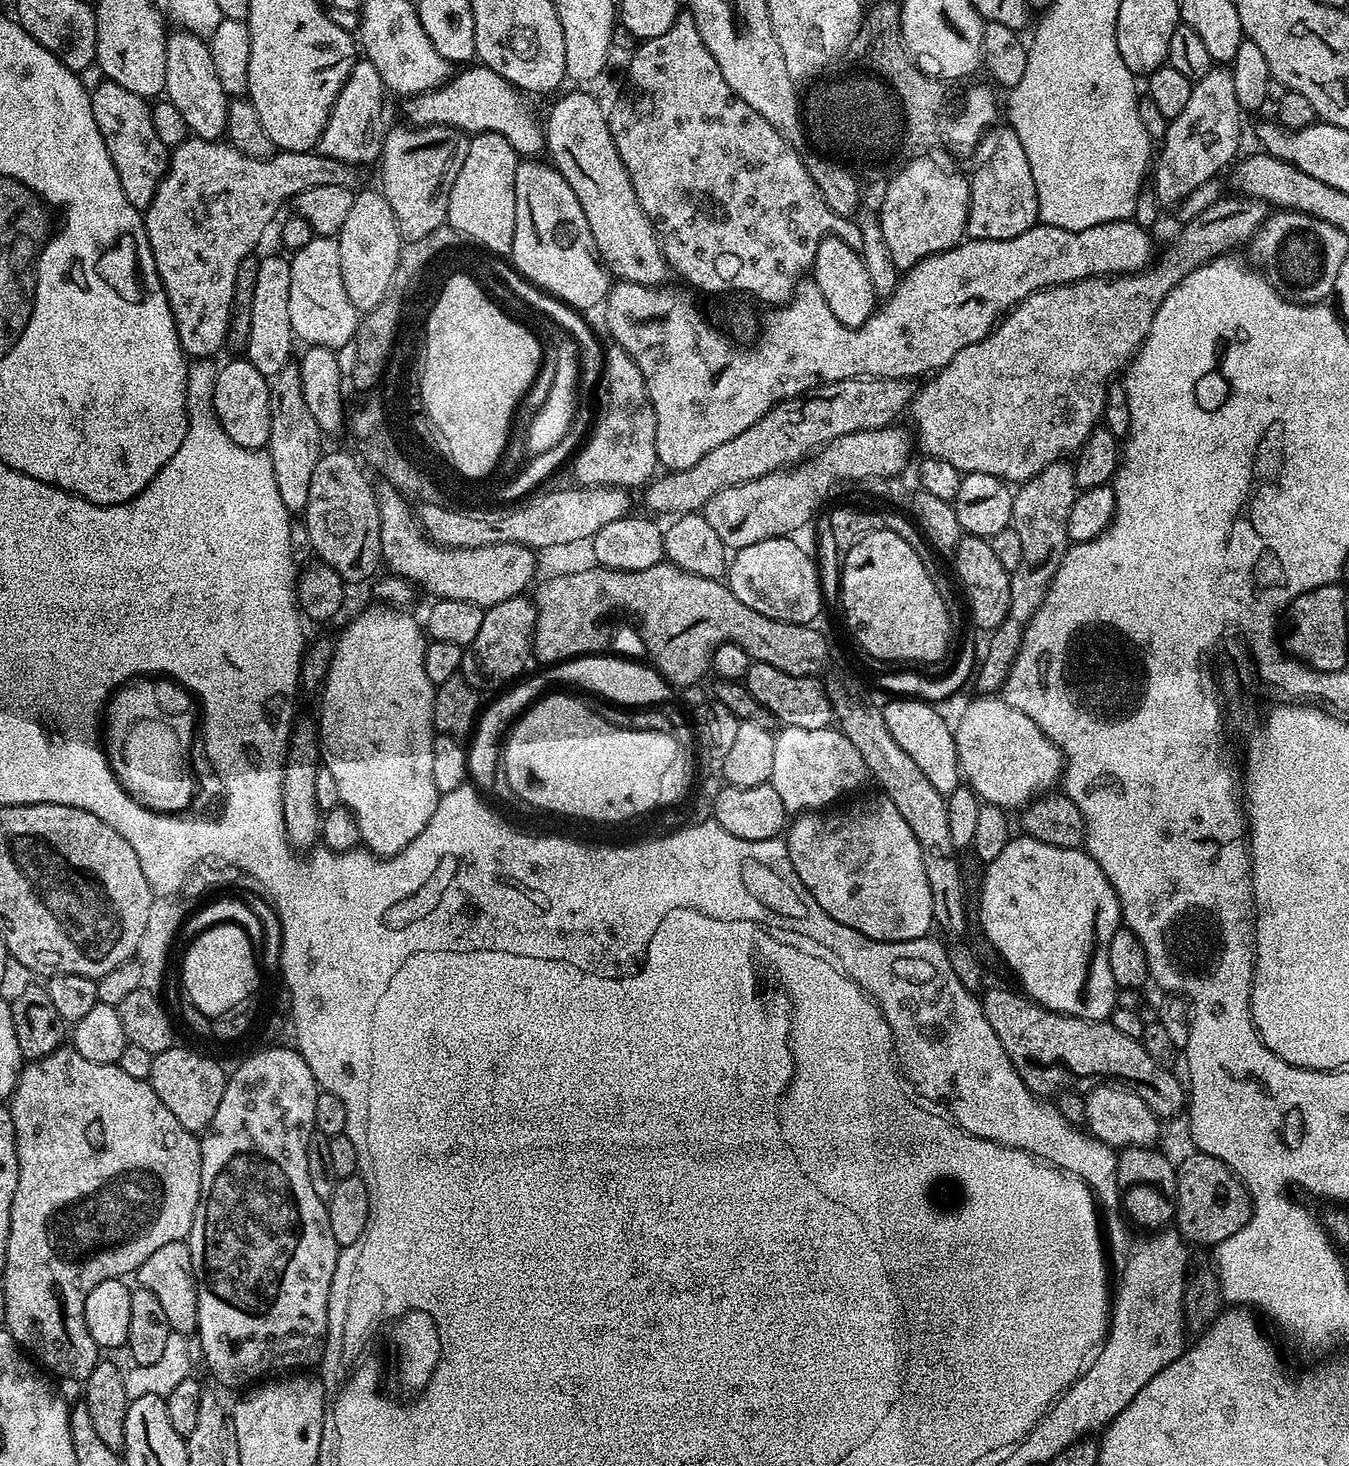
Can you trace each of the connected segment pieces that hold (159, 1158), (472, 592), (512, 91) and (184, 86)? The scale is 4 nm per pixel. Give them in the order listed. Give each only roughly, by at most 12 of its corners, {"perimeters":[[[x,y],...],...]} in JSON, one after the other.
{"perimeters":[[[71,1046],[21,1067],[6,1318],[53,1377],[86,1294],[187,1240],[200,1141]],[[379,489],[385,569],[436,600],[486,609],[536,573],[524,544],[442,548]],[[468,66],[407,97],[405,121],[502,134],[517,157],[546,148],[525,93]],[[168,32],[163,95],[195,139],[220,140],[230,97],[207,39]]]}

